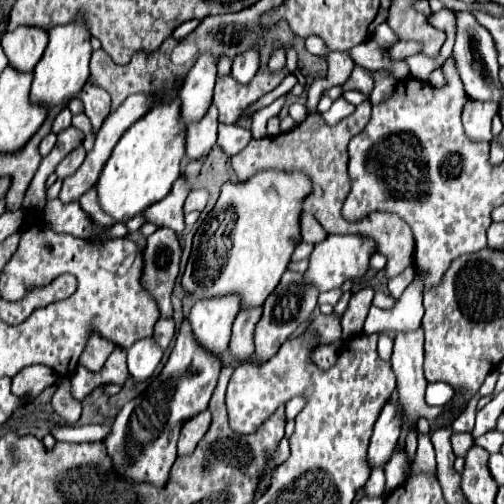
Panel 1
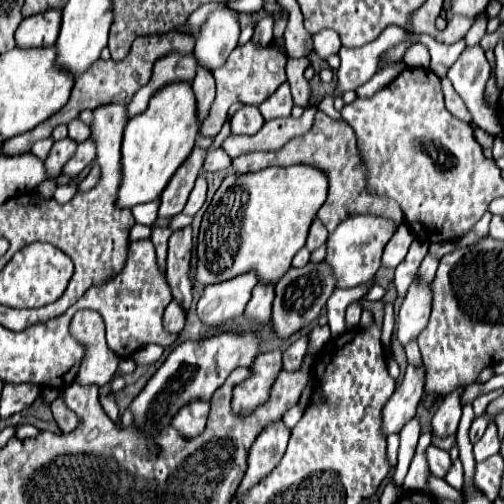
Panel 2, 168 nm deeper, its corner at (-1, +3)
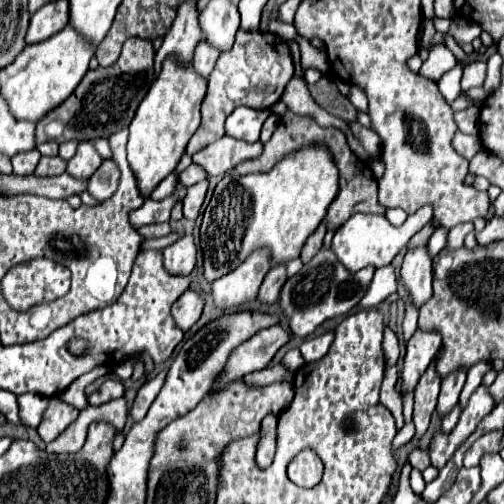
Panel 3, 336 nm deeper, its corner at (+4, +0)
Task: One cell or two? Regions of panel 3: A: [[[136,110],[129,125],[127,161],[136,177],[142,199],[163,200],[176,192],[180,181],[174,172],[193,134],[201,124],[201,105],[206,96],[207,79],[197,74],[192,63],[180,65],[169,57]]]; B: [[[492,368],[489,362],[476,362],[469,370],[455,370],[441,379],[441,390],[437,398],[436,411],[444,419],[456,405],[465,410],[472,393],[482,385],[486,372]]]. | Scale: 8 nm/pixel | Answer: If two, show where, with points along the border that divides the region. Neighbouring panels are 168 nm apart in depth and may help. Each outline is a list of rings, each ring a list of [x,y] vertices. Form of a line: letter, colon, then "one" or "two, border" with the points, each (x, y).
A: two, border (173, 172), (160, 183), (149, 196)
B: two, border (467, 371), (465, 382), (461, 387), (458, 397), (458, 404)

